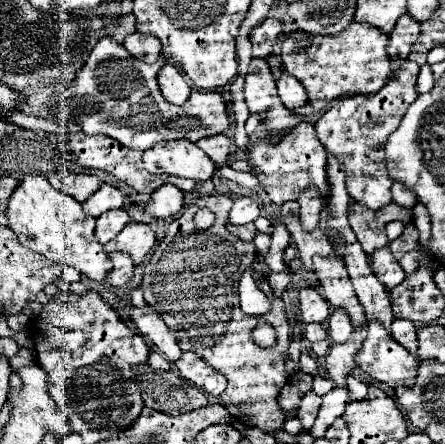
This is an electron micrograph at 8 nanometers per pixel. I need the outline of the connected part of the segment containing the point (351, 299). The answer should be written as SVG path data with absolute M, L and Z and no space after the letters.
M335 254L327 258L315 256L313 268L315 268L317 280L321 282L323 296L327 298L327 302L333 308L343 308L351 318L353 328L365 328L367 316L353 292L353 284L351 284L351 278L347 276L345 264L339 264L339 260L335 260Z

